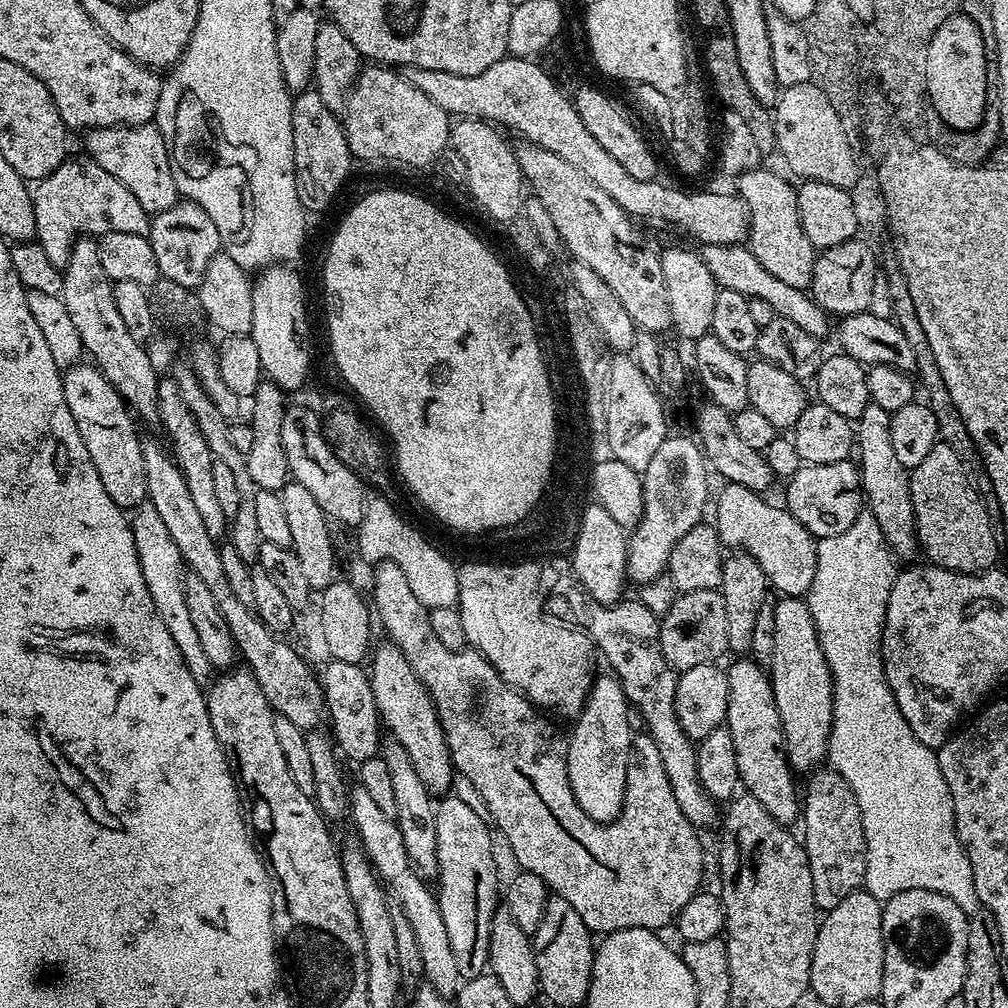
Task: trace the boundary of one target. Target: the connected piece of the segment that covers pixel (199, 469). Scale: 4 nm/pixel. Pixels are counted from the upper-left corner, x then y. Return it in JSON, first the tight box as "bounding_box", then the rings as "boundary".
{"bounding_box":[158,378,230,538],"boundary":[[[171,378],[161,379],[158,386],[158,402],[160,403],[160,424],[172,443],[170,454],[180,468],[182,478],[186,478],[186,486],[190,489],[190,498],[202,518],[206,530],[211,536],[220,538],[230,528],[230,518],[222,514],[222,506],[218,502],[218,489],[214,487],[214,477],[210,473],[214,470],[214,459],[210,446],[206,446],[206,438],[202,438],[202,430],[198,430],[198,422],[194,422],[194,414],[182,402],[182,394],[178,390],[175,380]]]}

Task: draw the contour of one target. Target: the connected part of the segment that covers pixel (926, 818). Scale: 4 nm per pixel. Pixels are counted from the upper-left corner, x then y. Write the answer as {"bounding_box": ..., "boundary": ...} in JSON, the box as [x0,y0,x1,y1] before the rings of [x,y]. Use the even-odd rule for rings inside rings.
{"bounding_box":[806,510,982,916],"boundary":[[[862,510],[850,526],[850,530],[842,530],[842,534],[823,537],[816,545],[816,569],[814,570],[814,582],[810,586],[806,597],[808,609],[814,618],[814,626],[818,630],[818,642],[822,646],[822,654],[828,663],[828,669],[832,675],[832,729],[828,739],[828,755],[831,767],[835,768],[846,782],[854,790],[854,798],[858,798],[858,806],[862,814],[862,826],[866,834],[866,874],[863,887],[878,901],[889,900],[894,894],[902,890],[934,890],[938,894],[946,894],[963,910],[965,916],[972,916],[982,908],[978,898],[978,890],[974,890],[974,874],[970,870],[970,858],[966,858],[960,839],[956,837],[956,823],[954,822],[954,802],[950,798],[950,790],[946,786],[946,778],[942,778],[942,770],[938,766],[938,758],[935,751],[927,748],[918,738],[914,738],[914,730],[910,730],[910,722],[902,718],[902,710],[898,710],[898,702],[888,685],[888,679],[884,673],[884,658],[882,655],[882,637],[884,635],[884,615],[886,614],[886,602],[890,602],[890,590],[896,581],[898,571],[897,561],[892,551],[884,541],[884,534],[879,528],[878,522],[868,510]]]}

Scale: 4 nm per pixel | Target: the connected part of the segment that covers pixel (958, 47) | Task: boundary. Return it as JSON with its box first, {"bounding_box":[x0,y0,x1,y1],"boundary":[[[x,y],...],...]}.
{"bounding_box":[926,14,990,132],"boundary":[[[963,14],[946,18],[946,22],[938,26],[934,38],[930,38],[930,46],[926,50],[926,95],[941,121],[963,132],[978,127],[986,119],[984,107],[988,104],[988,80],[990,84],[990,65],[986,62],[982,30],[978,30],[976,23]]]}

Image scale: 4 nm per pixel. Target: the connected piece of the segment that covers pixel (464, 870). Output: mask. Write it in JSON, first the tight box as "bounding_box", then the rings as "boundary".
{"bounding_box":[436,794,498,980],"boundary":[[[455,794],[443,797],[444,801],[436,804],[436,826],[438,828],[438,899],[442,910],[442,922],[446,922],[446,934],[450,938],[450,946],[454,949],[454,959],[458,966],[458,974],[464,980],[472,980],[475,976],[483,976],[489,971],[488,955],[490,954],[490,926],[494,914],[498,910],[498,888],[496,892],[496,860],[492,857],[492,836],[488,833],[489,825],[466,802],[462,802]]]}

